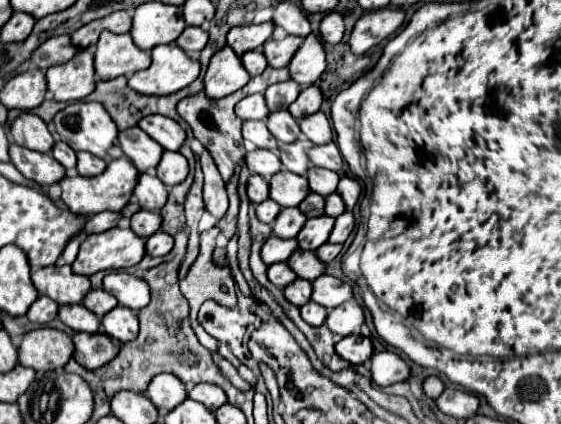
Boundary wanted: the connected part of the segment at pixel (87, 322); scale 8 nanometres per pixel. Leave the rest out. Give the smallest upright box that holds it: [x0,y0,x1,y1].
[59,303,101,333]

